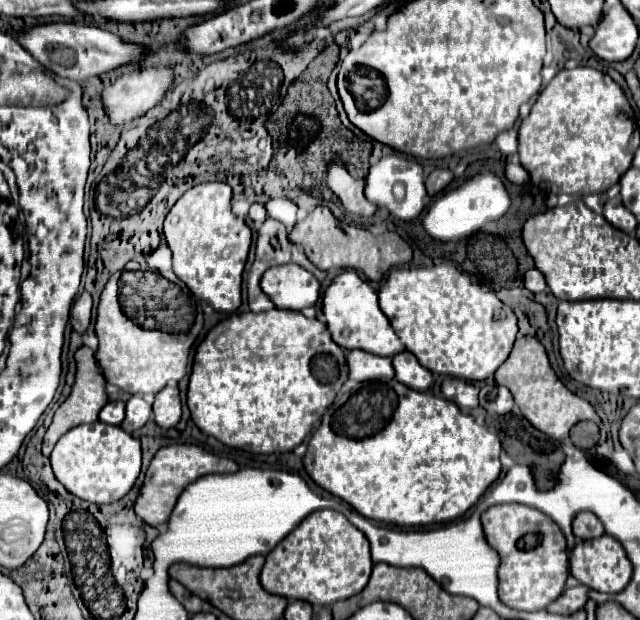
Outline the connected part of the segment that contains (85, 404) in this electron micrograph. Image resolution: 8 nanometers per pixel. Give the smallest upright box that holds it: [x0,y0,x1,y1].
[42,347,108,457]

